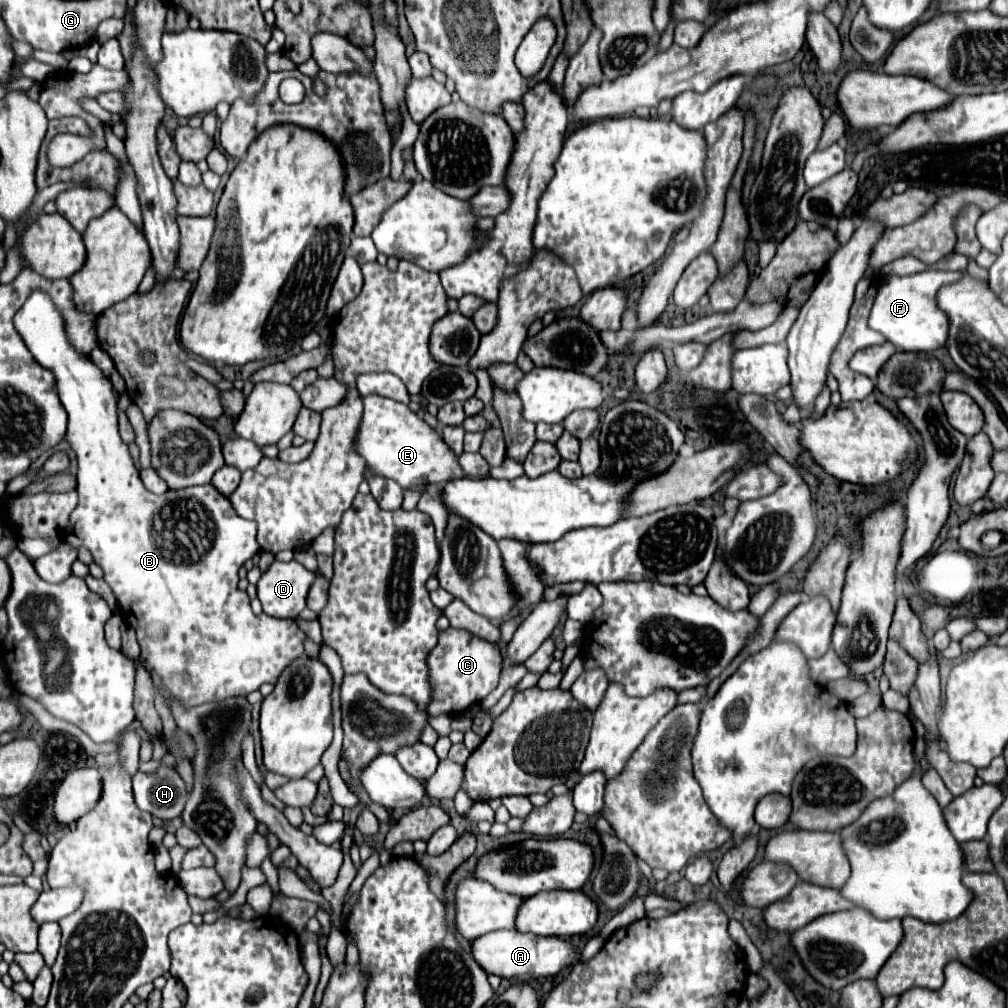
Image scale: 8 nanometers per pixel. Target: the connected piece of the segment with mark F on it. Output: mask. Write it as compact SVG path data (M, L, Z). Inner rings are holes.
M919 272L909 276L889 276L879 286L869 326L881 332L899 352L933 352L947 340L947 316L937 308L935 292L947 282L959 280L959 272Z

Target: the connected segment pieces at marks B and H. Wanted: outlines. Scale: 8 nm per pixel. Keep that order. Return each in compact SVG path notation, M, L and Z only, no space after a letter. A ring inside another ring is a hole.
M35 288L35 290L31 292L31 296L27 298L27 302L23 304L23 308L15 314L13 322L15 322L15 328L17 328L17 332L21 334L23 342L27 344L29 352L33 354L33 358L35 358L43 368L47 368L47 370L53 372L55 384L57 384L59 400L61 400L61 404L65 406L67 414L69 414L69 428L67 428L67 436L65 436L65 438L69 440L71 448L75 450L77 462L79 462L79 472L77 472L79 504L77 504L75 512L73 512L71 518L69 518L69 534L73 534L73 536L93 554L95 564L99 564L99 566L103 568L103 572L105 572L105 582L107 582L107 584L111 586L111 590L115 592L115 596L117 596L117 600L119 600L119 606L121 606L121 612L123 612L127 624L129 624L129 610L131 610L131 626L135 628L137 640L139 640L139 644L141 644L141 658L147 662L147 666L149 666L151 670L155 670L155 672L161 676L165 688L167 688L169 692L177 694L177 698L179 698L187 708L199 706L199 704L205 704L205 702L219 702L219 700L225 700L225 698L231 698L231 696L239 696L239 692L249 694L249 692L253 692L253 690L259 690L259 686L265 684L265 682L275 684L275 682L279 680L283 668L287 668L287 664L291 664L291 660L297 660L299 656L303 656L303 652L305 652L305 648L303 648L305 634L303 634L303 630L299 628L297 620L293 620L293 618L273 618L273 616L267 616L267 614L255 616L255 614L251 612L247 592L239 592L239 588L237 588L237 582L239 582L237 572L239 572L239 568L241 568L253 554L259 552L259 544L257 544L257 538L255 538L257 526L255 526L253 522L249 522L249 520L239 518L239 516L235 514L235 510L233 510L229 498L219 496L219 492L217 492L215 488L211 488L211 484L189 486L189 488L183 488L183 490L175 490L173 496L169 496L169 494L157 496L157 494L149 492L149 490L143 486L143 482L139 480L139 474L137 474L137 470L135 470L135 466L133 466L129 448L127 448L127 444L123 444L121 438L119 438L119 426L117 426L117 400L115 400L115 394L113 394L113 386L111 386L109 378L101 372L101 368L97 368L85 354L77 352L77 348L73 346L73 342L69 340L67 326L65 326L65 318L63 318L63 314L61 314L61 310L55 306L55 302L51 300L51 296L47 296L47 292ZM169 506L173 506L173 510L171 510L173 514L169 516L169 520L171 520L171 522L185 522L185 544L183 544L183 546L181 546L181 542L179 542L179 546L175 546L175 542L173 542L173 546L171 546L169 542L163 542L163 540L161 540L161 534L163 534L161 530L159 530L159 540L157 540L157 532L153 534L153 524L155 524L155 520L161 516L161 512L163 512L165 508L167 508L167 514L169 514Z
M161 768L155 774L137 772L133 776L133 796L141 810L151 812L159 820L173 820L185 808L187 790L175 770Z

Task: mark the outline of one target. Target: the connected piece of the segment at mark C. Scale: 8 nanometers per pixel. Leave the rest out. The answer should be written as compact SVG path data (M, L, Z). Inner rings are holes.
M447 628L439 634L439 644L429 654L427 664L429 664L431 684L435 688L433 700L427 712L431 716L441 712L459 714L471 708L473 704L481 702L497 686L499 672L501 672L501 652L495 644L481 640L477 636L471 636L465 630Z

